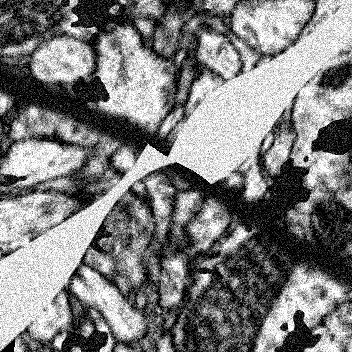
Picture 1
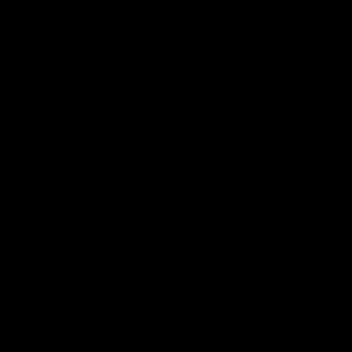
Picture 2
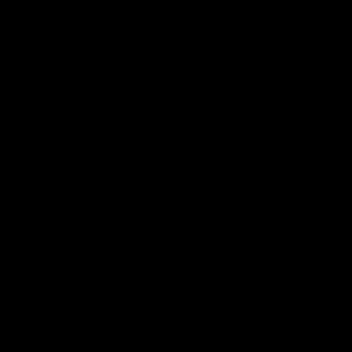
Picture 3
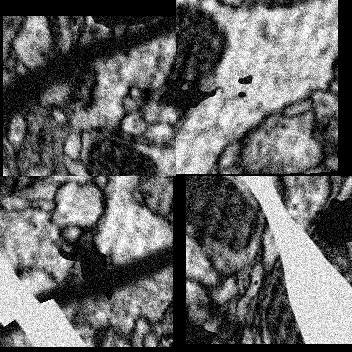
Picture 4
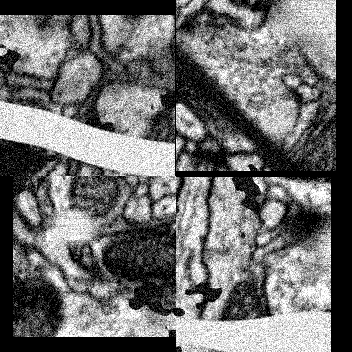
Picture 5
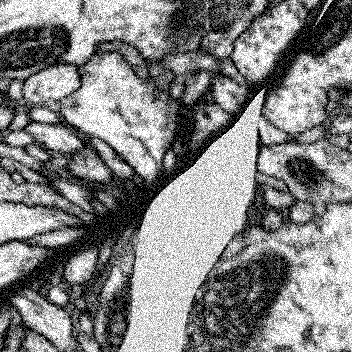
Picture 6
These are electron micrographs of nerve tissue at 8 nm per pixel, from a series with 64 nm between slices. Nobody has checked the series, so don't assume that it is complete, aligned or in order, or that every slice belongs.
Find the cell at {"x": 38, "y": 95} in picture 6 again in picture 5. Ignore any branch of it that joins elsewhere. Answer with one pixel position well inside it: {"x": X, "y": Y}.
{"x": 76, "y": 80}

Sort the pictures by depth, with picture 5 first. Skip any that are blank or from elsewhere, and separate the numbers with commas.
5, 4, 1, 6

